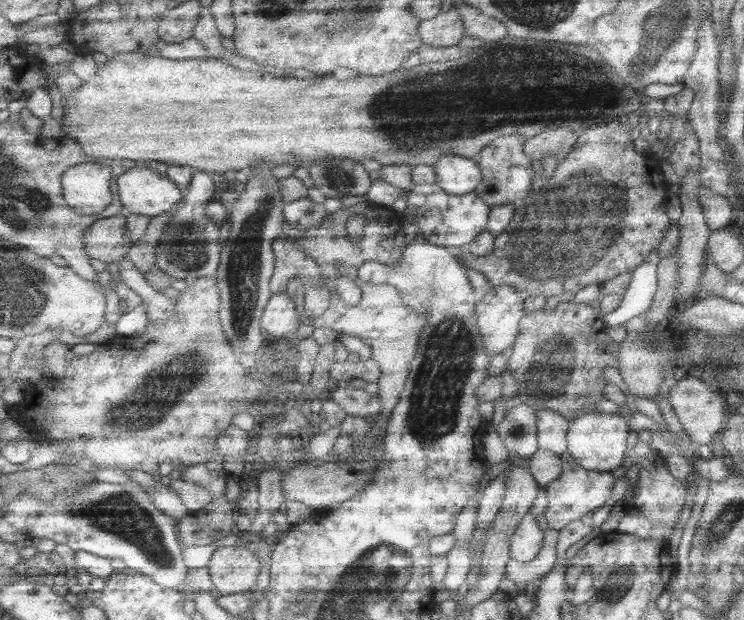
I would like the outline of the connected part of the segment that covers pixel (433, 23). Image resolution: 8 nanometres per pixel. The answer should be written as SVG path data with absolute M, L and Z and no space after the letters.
M451 8L449 12L441 12L439 16L421 22L419 34L423 42L433 48L453 48L467 38L467 26L459 10Z

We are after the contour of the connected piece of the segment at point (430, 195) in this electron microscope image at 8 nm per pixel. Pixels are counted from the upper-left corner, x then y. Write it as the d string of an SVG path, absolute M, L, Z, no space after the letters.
M421 184L411 188L407 202L407 210L413 214L421 238L443 248L465 250L465 246L475 242L475 238L479 238L479 234L483 234L491 222L491 206L483 202L477 192L465 196L449 196L439 184Z

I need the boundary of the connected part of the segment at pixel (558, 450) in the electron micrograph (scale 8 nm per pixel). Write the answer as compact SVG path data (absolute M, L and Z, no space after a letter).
M537 410L539 412L539 446L541 450L551 450L559 456L569 452L569 430L571 420L553 412L553 410Z

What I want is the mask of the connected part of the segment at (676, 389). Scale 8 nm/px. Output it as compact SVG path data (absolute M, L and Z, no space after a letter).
M699 378L677 380L677 384L669 390L669 398L667 398L667 404L673 408L679 424L683 426L685 436L689 436L691 444L695 444L695 446L709 444L713 440L713 436L723 430L723 418L725 418L723 402L725 402L725 398L721 398L715 388L709 388Z

